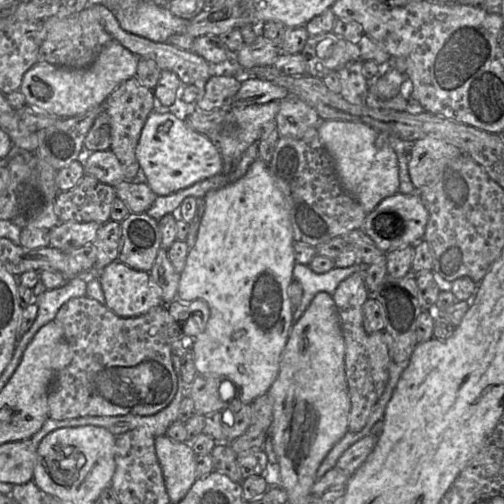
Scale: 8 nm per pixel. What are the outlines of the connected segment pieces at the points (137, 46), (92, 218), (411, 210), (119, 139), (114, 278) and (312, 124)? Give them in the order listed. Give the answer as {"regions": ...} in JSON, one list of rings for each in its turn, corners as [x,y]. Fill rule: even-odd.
{"regions":[[[[90,4],[89,7],[94,9],[98,13],[103,27],[113,37],[113,39],[118,41],[131,53],[139,56],[140,58],[153,60],[161,71],[168,70],[175,73],[181,80],[183,85],[203,85],[213,76],[234,77],[240,82],[243,82],[245,79],[251,78],[240,77],[244,68],[233,58],[230,58],[220,64],[212,64],[191,50],[188,51],[179,49],[170,44],[154,42],[149,39],[126,32],[121,28],[113,11],[102,4]]],[[[85,173],[74,188],[58,193],[54,211],[61,223],[97,222],[102,225],[111,220],[111,208],[115,199],[113,186]]],[[[400,192],[383,199],[377,207],[367,214],[362,225],[363,231],[384,253],[413,245],[423,240],[429,213],[417,192],[402,194]]],[[[136,77],[121,83],[104,103],[104,112],[109,115],[111,121],[110,150],[121,163],[126,181],[142,179],[141,168],[136,158],[136,147],[147,117],[157,106],[152,90],[141,85]]],[[[120,261],[105,267],[98,280],[105,305],[122,318],[141,316],[163,303],[150,272],[135,270]]],[[[291,95],[280,101],[279,112],[275,117],[280,137],[301,139],[305,142],[315,140],[320,121],[315,109]]]]}

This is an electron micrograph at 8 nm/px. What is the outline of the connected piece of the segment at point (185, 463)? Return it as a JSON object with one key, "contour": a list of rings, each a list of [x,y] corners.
{"contour":[[[167,435],[155,438],[155,451],[170,501],[179,502],[198,479],[196,454],[189,442],[174,441]]]}

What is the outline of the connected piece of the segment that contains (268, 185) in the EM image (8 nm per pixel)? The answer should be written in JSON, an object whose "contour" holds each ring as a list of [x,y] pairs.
{"contour":[[[257,158],[248,168],[243,177],[229,183],[228,185],[215,190],[208,191],[204,198],[205,211],[197,232],[197,238],[194,246],[189,249],[184,269],[180,273],[179,285],[176,299],[181,302],[192,302],[194,300],[203,300],[210,309],[209,320],[205,327],[205,332],[199,334],[193,344],[194,364],[198,375],[221,378],[233,382],[236,391],[241,393],[241,402],[243,404],[252,404],[253,401],[266,394],[277,378],[280,367],[280,357],[287,343],[291,327],[293,325],[293,307],[289,297],[289,286],[293,281],[293,269],[296,263],[294,256],[294,238],[293,228],[290,221],[289,206],[285,196],[277,186],[273,178],[269,165],[265,164],[260,158]]]}

